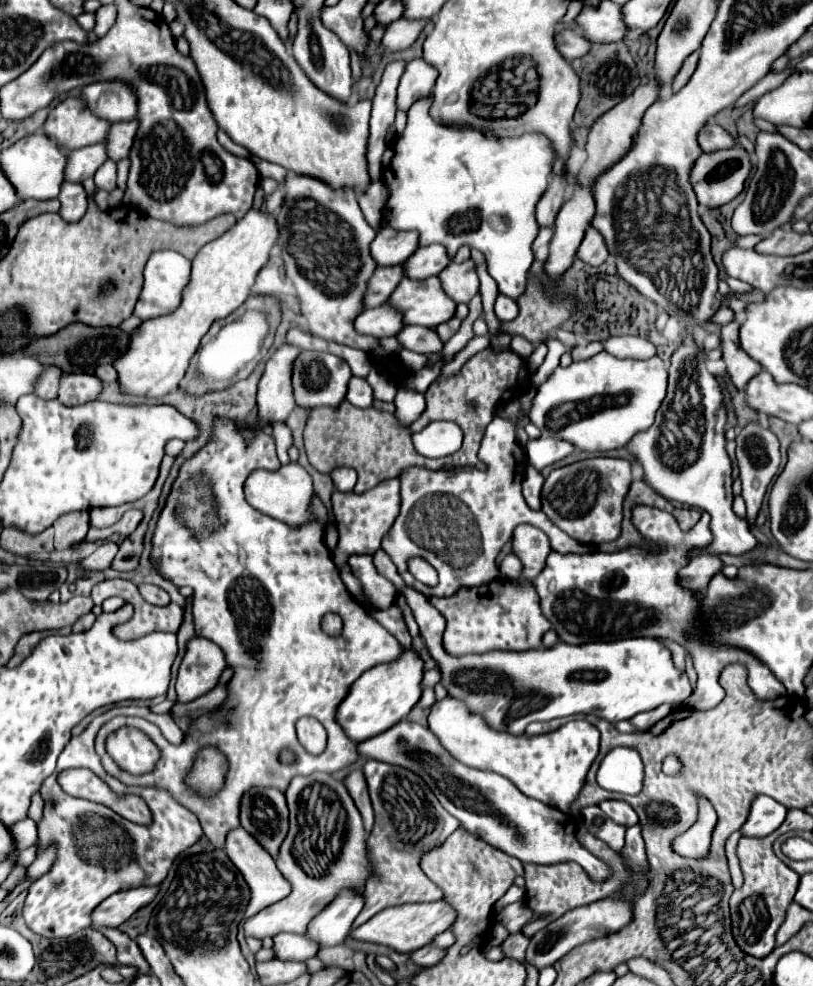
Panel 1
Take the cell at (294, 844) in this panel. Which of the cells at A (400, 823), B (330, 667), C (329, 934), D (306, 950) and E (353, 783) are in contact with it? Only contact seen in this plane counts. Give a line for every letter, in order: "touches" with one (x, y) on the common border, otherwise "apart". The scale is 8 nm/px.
A: touches (371, 865)
B: touches (308, 774)
C: touches (330, 903)
D: touches (289, 932)
E: touches (355, 805)

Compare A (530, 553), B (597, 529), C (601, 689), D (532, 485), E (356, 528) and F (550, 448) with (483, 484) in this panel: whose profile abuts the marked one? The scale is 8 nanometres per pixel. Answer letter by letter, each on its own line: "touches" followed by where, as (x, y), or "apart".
A: touches (538, 528)
B: touches (564, 531)
C: touches (418, 590)
D: touches (522, 493)
E: touches (398, 513)
F: touches (526, 454)

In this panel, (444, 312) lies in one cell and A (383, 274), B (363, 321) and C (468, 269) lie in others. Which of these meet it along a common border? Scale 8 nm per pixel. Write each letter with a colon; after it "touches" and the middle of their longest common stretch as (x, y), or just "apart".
A: touches (395, 288)
B: touches (398, 310)
C: touches (444, 290)

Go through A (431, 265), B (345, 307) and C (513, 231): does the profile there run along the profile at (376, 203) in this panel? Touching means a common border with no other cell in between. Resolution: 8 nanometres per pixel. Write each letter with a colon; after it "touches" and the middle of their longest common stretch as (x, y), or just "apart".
A: apart
B: touches (364, 215)
C: touches (386, 201)

